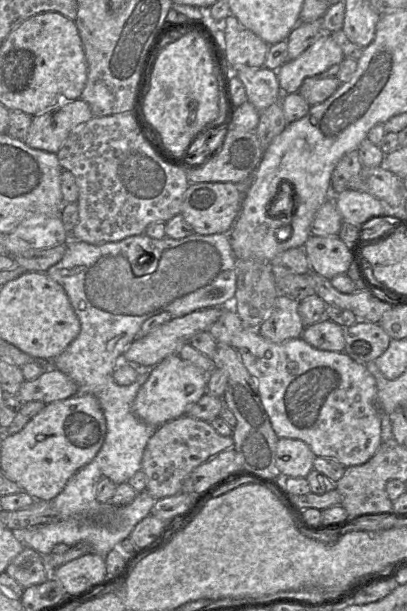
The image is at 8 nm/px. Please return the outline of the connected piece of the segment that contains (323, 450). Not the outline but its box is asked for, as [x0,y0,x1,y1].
[231,328,381,467]

